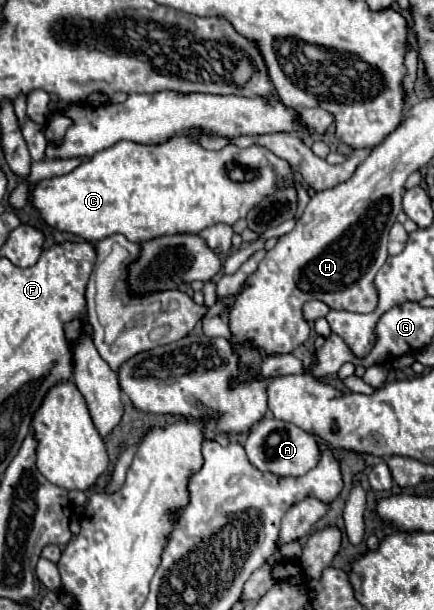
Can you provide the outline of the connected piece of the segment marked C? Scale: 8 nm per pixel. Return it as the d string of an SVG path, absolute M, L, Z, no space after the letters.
M172 137L162 145L120 141L104 151L98 151L66 175L40 181L32 191L32 207L38 209L42 219L60 233L72 233L90 243L98 243L120 233L128 241L140 243L160 235L200 233L216 223L234 225L280 185L294 185L292 169L284 159L260 145L252 145L248 149L228 145L222 151L208 151L190 137Z

